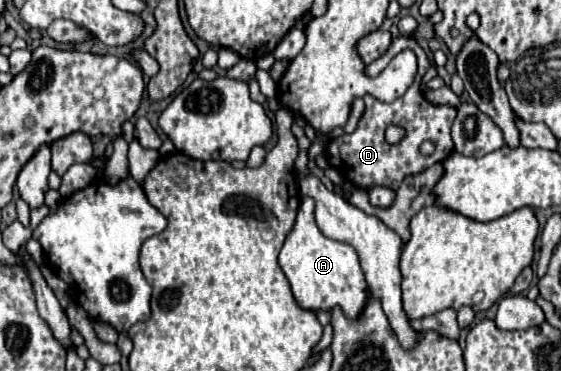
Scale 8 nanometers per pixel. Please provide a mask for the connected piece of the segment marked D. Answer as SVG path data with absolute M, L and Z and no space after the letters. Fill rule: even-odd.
M399 36L391 42L389 50L379 56L377 60L373 60L371 64L365 66L365 74L367 76L377 76L399 52L411 48L415 52L418 60L417 74L414 78L411 88L393 104L385 104L379 102L377 98L365 94L365 112L357 124L357 128L351 134L343 134L339 138L333 138L327 142L325 148L325 156L329 160L329 164L339 170L339 174L345 178L345 182L351 182L357 188L369 190L373 186L383 186L389 190L397 190L403 182L403 178L413 176L423 172L425 168L443 162L451 152L453 152L453 142L451 142L451 124L457 116L457 110L453 106L437 106L431 104L425 94L421 92L420 82L425 75L427 69L431 66L427 54L423 52L423 48L415 42L415 38L411 36ZM389 124L401 126L405 130L405 138L399 144L387 144L385 140L385 128ZM423 140L433 140L435 142L435 154L433 156L423 156L419 152L419 146Z

